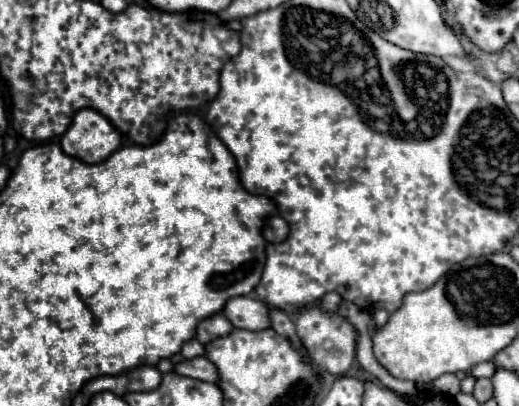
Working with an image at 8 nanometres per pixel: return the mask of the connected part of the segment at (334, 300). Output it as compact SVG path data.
M330 292L330 294L326 294L326 296L322 298L322 308L328 310L328 312L336 312L340 304L342 304L342 298L340 298L340 294L336 294L336 292Z

